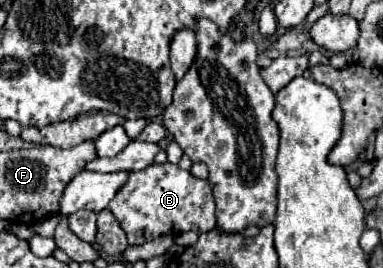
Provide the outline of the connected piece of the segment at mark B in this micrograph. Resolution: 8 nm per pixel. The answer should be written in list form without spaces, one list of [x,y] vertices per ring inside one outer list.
[[[153,163],[147,169],[129,173],[127,183],[117,191],[107,209],[125,231],[129,247],[147,243],[147,233],[149,241],[153,241],[161,235],[177,235],[181,231],[207,233],[217,225],[215,199],[209,181],[195,179],[189,171],[181,171],[179,165],[173,163]]]

